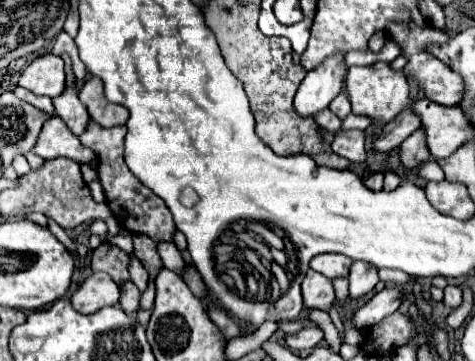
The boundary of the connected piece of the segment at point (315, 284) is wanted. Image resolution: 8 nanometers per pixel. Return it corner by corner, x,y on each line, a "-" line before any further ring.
309,269
307,271
307,277
301,285
301,295
303,295
303,305
307,309
323,309
331,315
333,323
339,327
339,329
345,329
339,313
335,311
333,307
333,301
335,301
335,291
333,291
333,285
331,285
331,279
323,277
321,273

